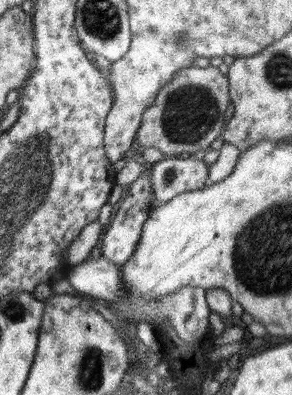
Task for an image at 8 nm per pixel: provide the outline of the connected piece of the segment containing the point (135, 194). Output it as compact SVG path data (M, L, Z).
M140 176L129 186L128 195L120 203L120 207L116 208L114 219L107 226L108 229L106 229L104 237L101 237L102 256L117 266L126 265L130 261L130 257L134 255L134 251L136 251L136 246L138 245L137 242L142 237L144 223L148 220L149 214L156 205L149 176Z

